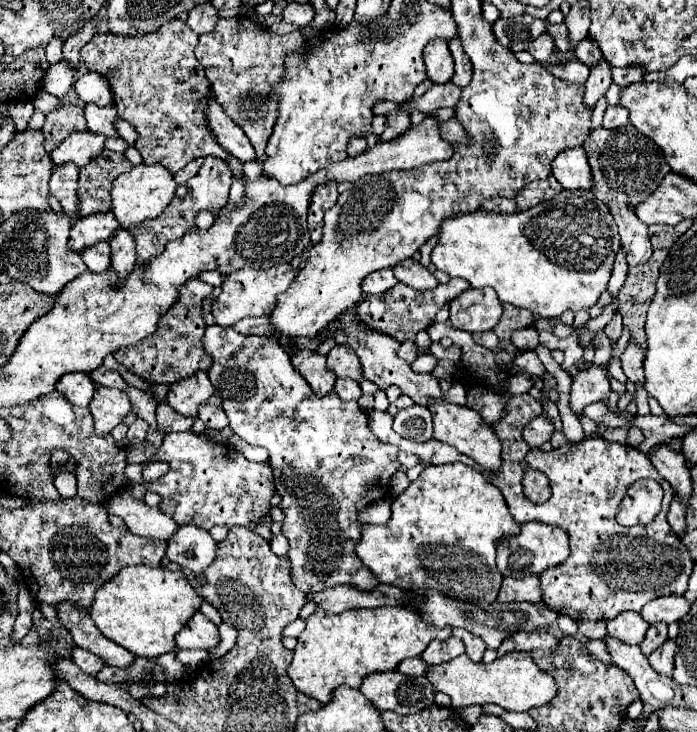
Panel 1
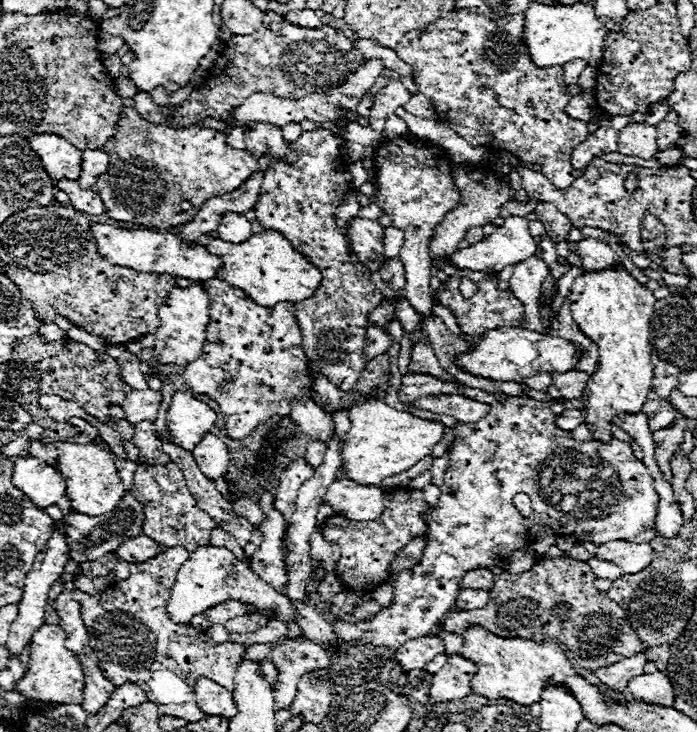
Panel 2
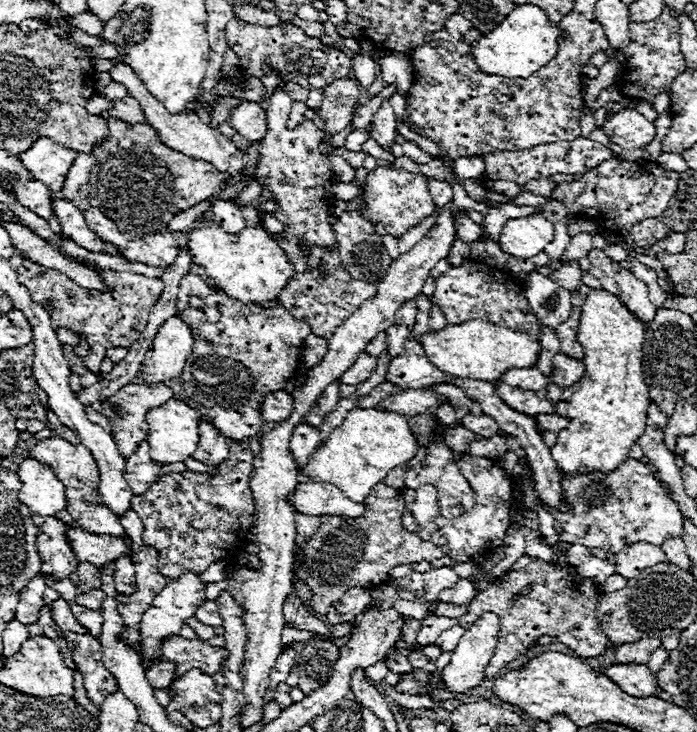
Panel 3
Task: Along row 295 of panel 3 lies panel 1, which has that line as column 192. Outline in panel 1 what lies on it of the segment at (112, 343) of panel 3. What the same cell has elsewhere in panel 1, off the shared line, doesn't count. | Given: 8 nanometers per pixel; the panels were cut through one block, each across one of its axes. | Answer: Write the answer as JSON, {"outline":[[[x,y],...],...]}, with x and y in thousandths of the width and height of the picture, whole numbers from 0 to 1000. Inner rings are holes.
{"outline":[[[258,25],[238,30],[230,41],[207,49],[169,49],[161,44],[138,46],[115,77],[126,98],[146,101],[161,120],[169,158],[184,164],[201,183],[195,202],[207,224],[230,224],[247,238],[261,232],[270,221],[293,213],[313,213],[333,224],[336,240],[347,240],[347,221],[327,213],[296,175],[293,137],[301,126],[298,107],[290,87],[278,77],[284,46]]]}

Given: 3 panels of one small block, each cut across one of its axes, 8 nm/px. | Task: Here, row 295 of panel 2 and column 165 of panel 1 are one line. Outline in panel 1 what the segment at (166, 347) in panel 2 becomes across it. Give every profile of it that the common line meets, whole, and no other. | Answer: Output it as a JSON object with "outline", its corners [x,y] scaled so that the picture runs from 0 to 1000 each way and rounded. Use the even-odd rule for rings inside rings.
{"outline":[[[209,224],[192,227],[189,232],[172,238],[164,246],[164,254],[161,254],[161,292],[166,295],[166,301],[172,303],[175,311],[201,306],[201,303],[215,301],[215,298],[227,298],[232,292],[232,287],[250,270],[253,254],[255,251],[250,249],[250,240],[241,232],[230,230],[227,224],[221,224],[221,227],[209,227]]]}

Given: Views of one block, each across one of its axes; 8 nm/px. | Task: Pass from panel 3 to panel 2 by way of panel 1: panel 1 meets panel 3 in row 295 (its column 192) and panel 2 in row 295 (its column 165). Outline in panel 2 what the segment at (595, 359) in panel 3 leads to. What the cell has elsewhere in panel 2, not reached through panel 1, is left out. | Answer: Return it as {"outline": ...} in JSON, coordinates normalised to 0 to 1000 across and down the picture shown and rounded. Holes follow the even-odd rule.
{"outline":[[[884,363],[884,366],[858,369],[858,372],[838,372],[835,377],[829,377],[821,388],[815,410],[818,410],[818,423],[832,454],[838,454],[858,473],[858,481],[861,481],[861,500],[846,514],[841,533],[835,538],[835,544],[844,552],[844,557],[838,557],[835,563],[838,563],[841,579],[852,590],[852,598],[872,601],[878,598],[878,590],[875,590],[878,571],[890,563],[918,563],[921,552],[927,549],[927,538],[935,530],[938,500],[933,495],[935,473],[930,459],[933,459],[933,434],[938,426],[941,407],[935,396],[930,396],[927,388],[918,388],[895,363]]]}

